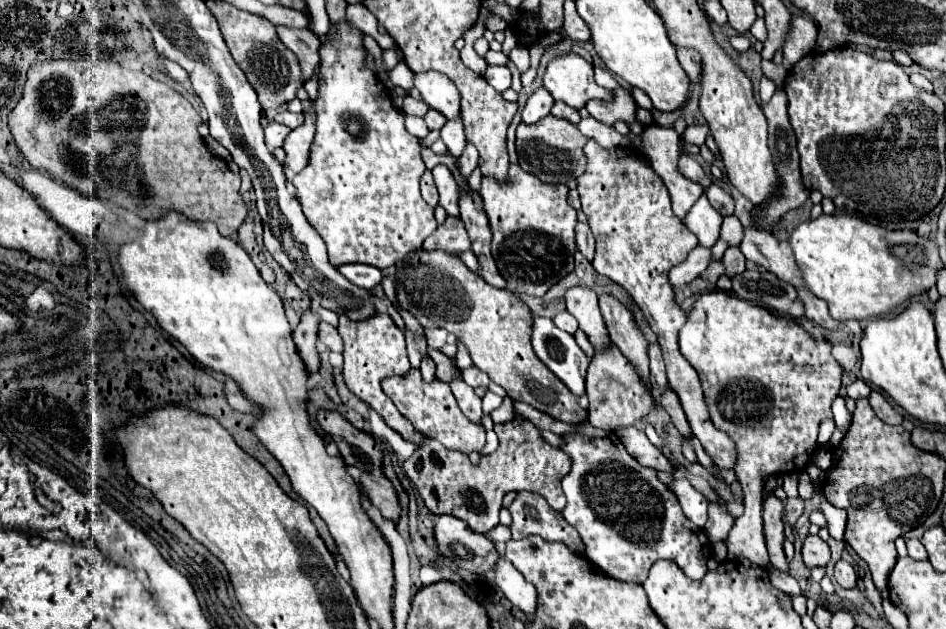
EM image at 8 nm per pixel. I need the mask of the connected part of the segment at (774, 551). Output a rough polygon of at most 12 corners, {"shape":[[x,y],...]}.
{"shape":[[764,499],[764,535],[770,565],[788,571],[782,523],[784,503]]}

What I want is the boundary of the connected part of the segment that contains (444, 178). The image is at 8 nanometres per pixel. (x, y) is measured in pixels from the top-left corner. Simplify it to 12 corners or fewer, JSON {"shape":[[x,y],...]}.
{"shape":[[446,165],[432,169],[440,205],[458,215],[458,183]]}

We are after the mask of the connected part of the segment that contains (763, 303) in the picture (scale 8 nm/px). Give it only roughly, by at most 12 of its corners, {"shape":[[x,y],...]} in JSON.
{"shape":[[744,271],[732,291],[784,317],[804,317],[794,285],[770,271]]}

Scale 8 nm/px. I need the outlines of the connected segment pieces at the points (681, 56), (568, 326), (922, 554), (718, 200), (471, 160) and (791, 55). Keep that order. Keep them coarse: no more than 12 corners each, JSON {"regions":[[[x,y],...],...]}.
{"regions":[[[678,49],[678,61],[690,81],[700,77],[698,53]],[[568,311],[554,317],[554,325],[572,335],[578,331],[576,321]],[[906,539],[912,559],[928,557],[920,539]],[[712,183],[704,195],[720,215],[734,213],[734,199]],[[466,141],[458,159],[462,175],[478,165],[478,149]],[[794,17],[782,65],[792,69],[816,45],[816,25]]]}

